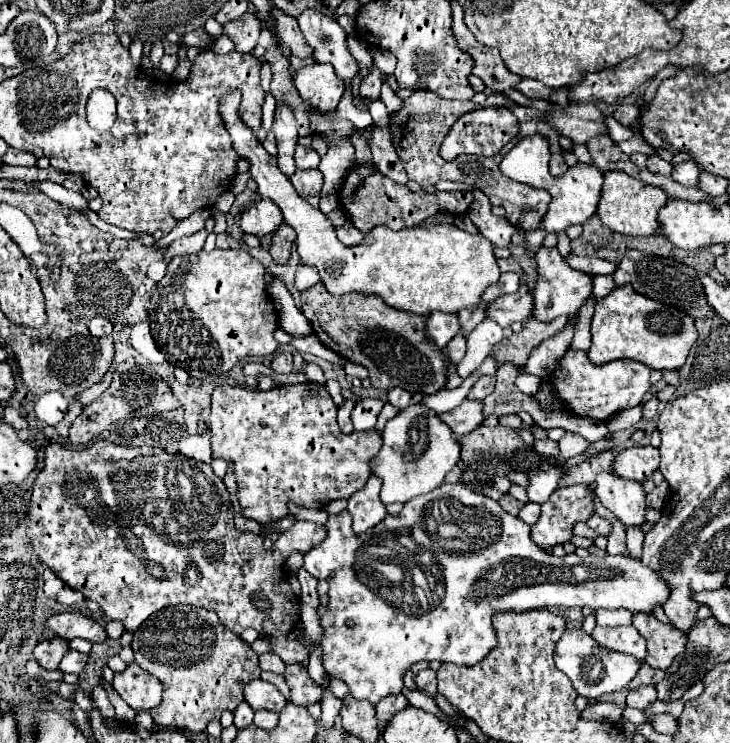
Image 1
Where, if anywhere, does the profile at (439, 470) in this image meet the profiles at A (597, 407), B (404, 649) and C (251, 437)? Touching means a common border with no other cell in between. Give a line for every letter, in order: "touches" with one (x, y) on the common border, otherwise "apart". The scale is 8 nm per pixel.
A: apart
B: touches (424, 493)
C: touches (374, 455)

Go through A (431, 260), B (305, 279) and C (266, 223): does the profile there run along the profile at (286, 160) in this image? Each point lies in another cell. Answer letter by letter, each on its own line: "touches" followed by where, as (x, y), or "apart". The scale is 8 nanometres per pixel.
A: touches (280, 169)
B: apart
C: apart

